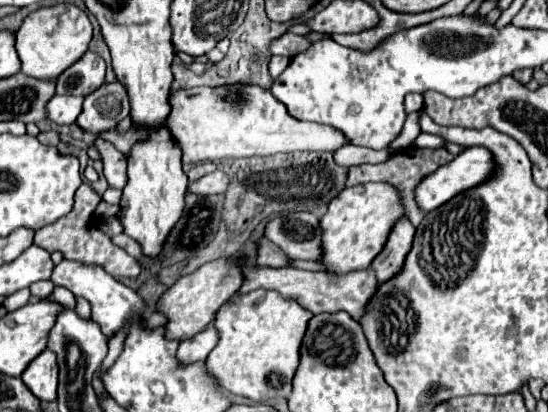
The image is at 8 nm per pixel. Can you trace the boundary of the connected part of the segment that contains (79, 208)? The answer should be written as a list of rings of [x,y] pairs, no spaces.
[[[82,184],[76,190],[74,210],[70,212],[70,216],[64,216],[62,220],[58,220],[58,224],[50,224],[50,226],[38,230],[34,234],[34,246],[40,246],[48,252],[62,252],[64,260],[102,266],[114,278],[138,278],[138,274],[142,270],[140,262],[136,258],[128,256],[122,248],[114,246],[112,240],[98,228],[98,222],[94,218],[94,210],[100,200],[102,198],[88,184]]]

